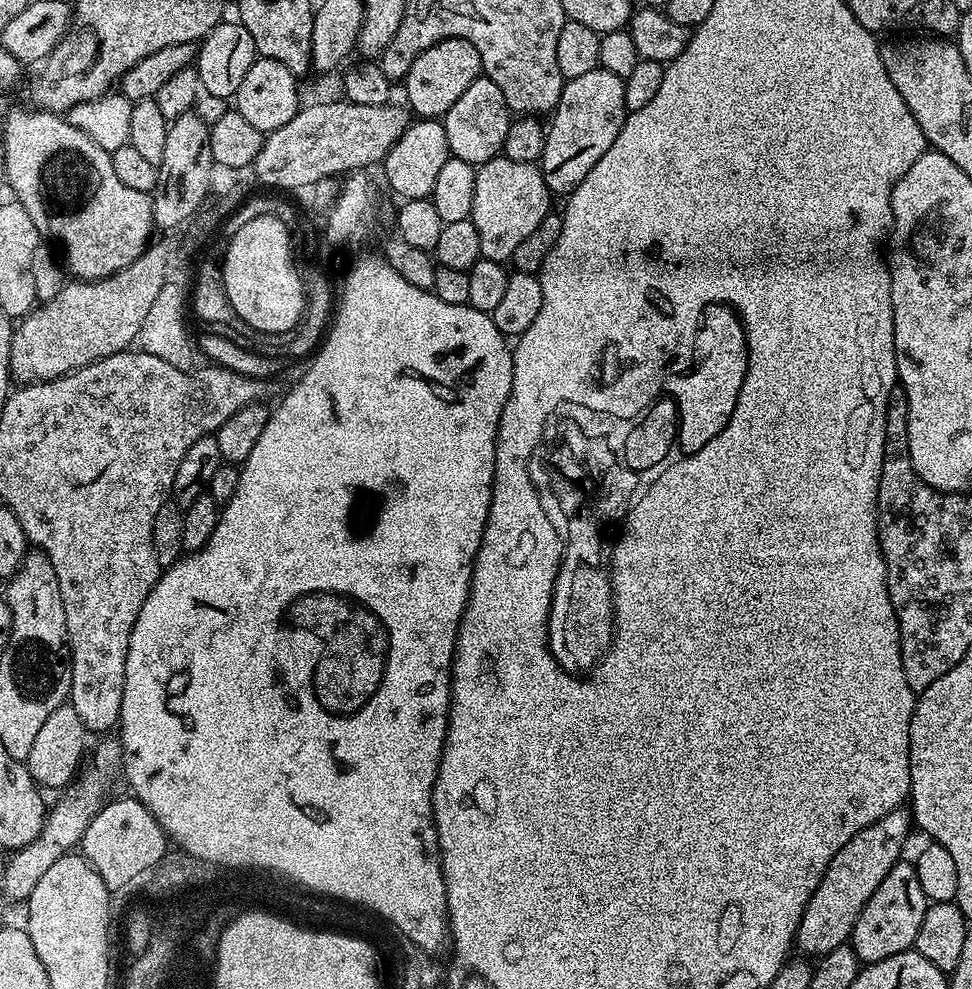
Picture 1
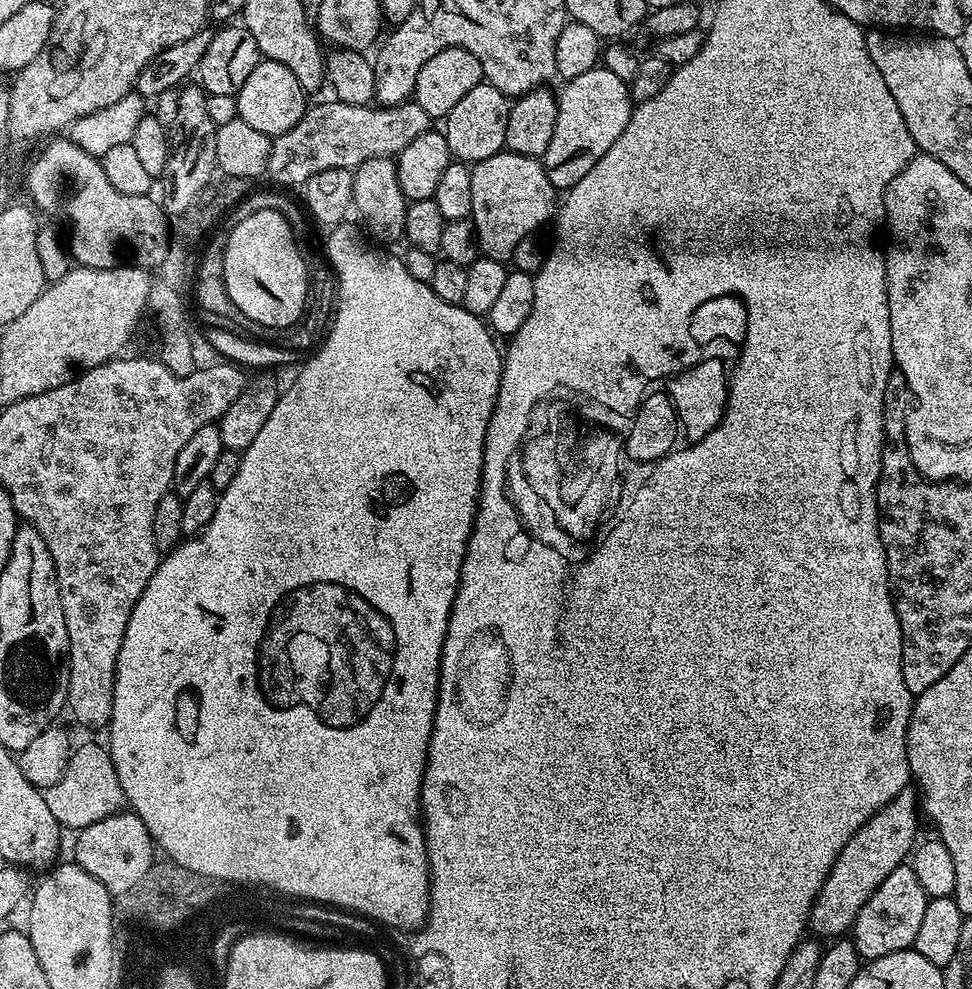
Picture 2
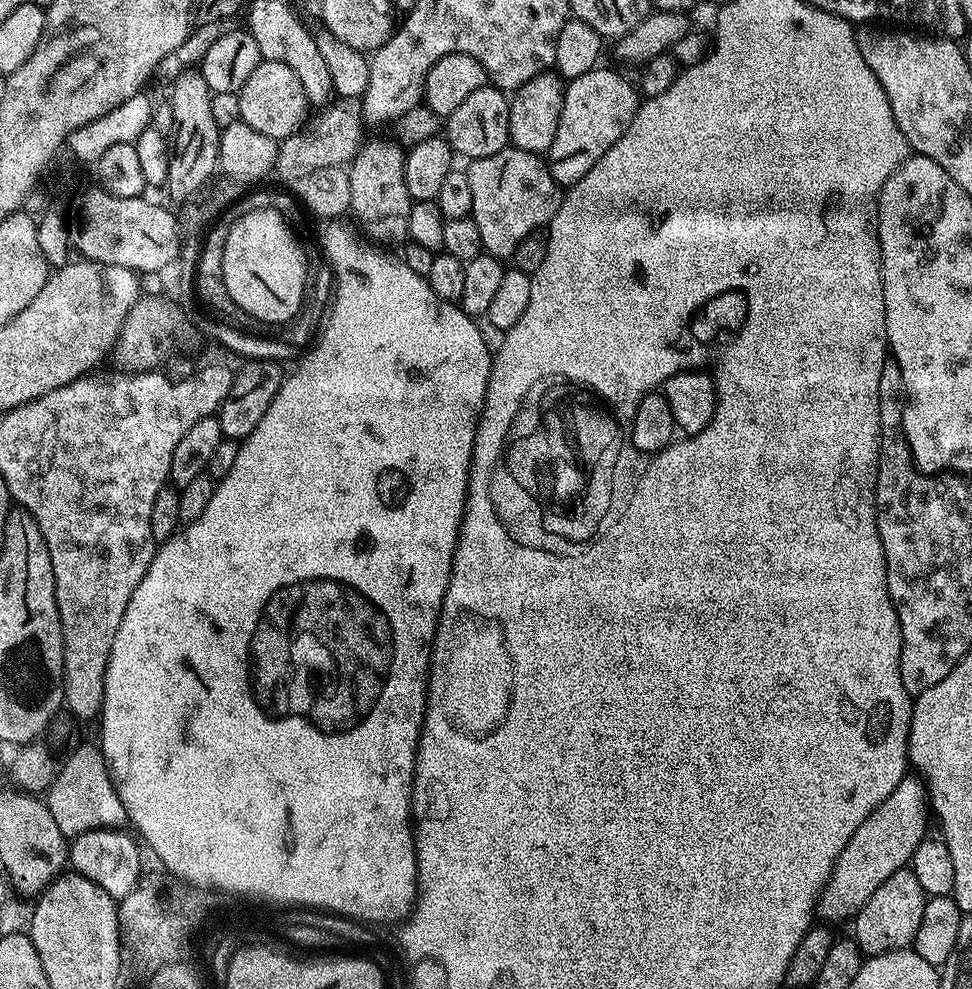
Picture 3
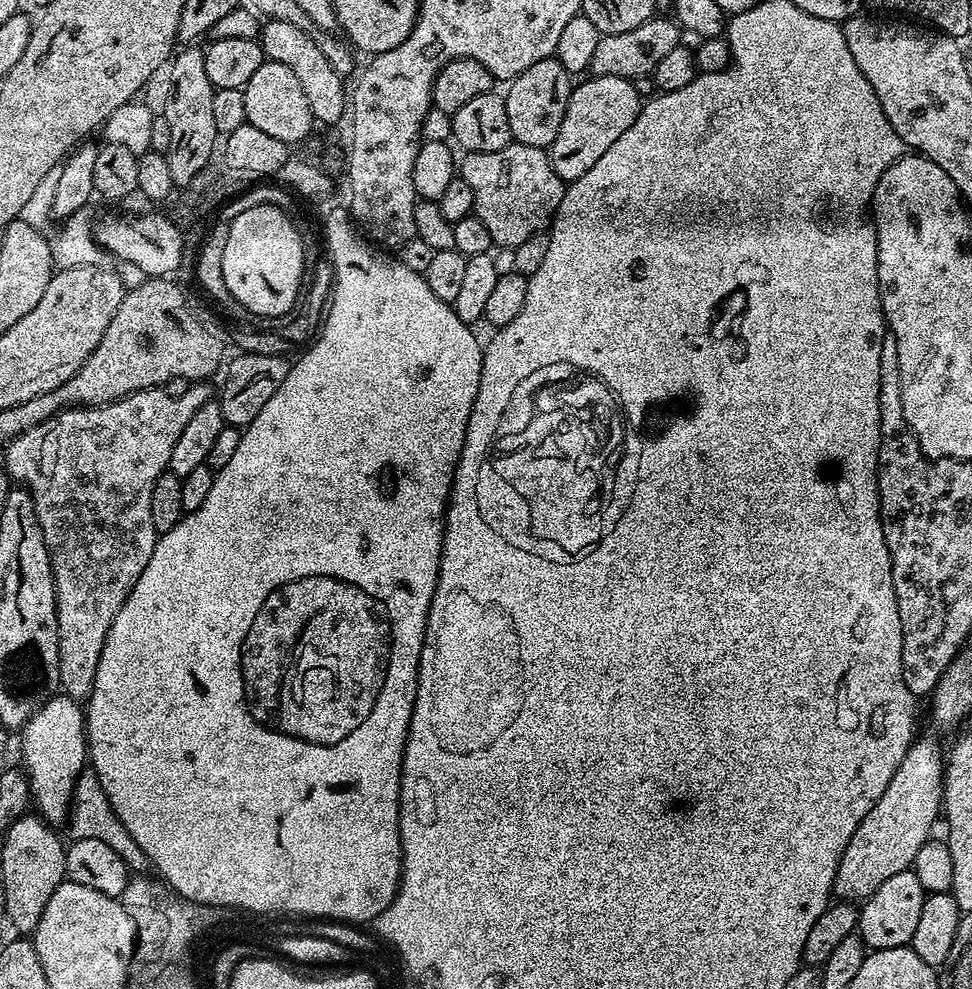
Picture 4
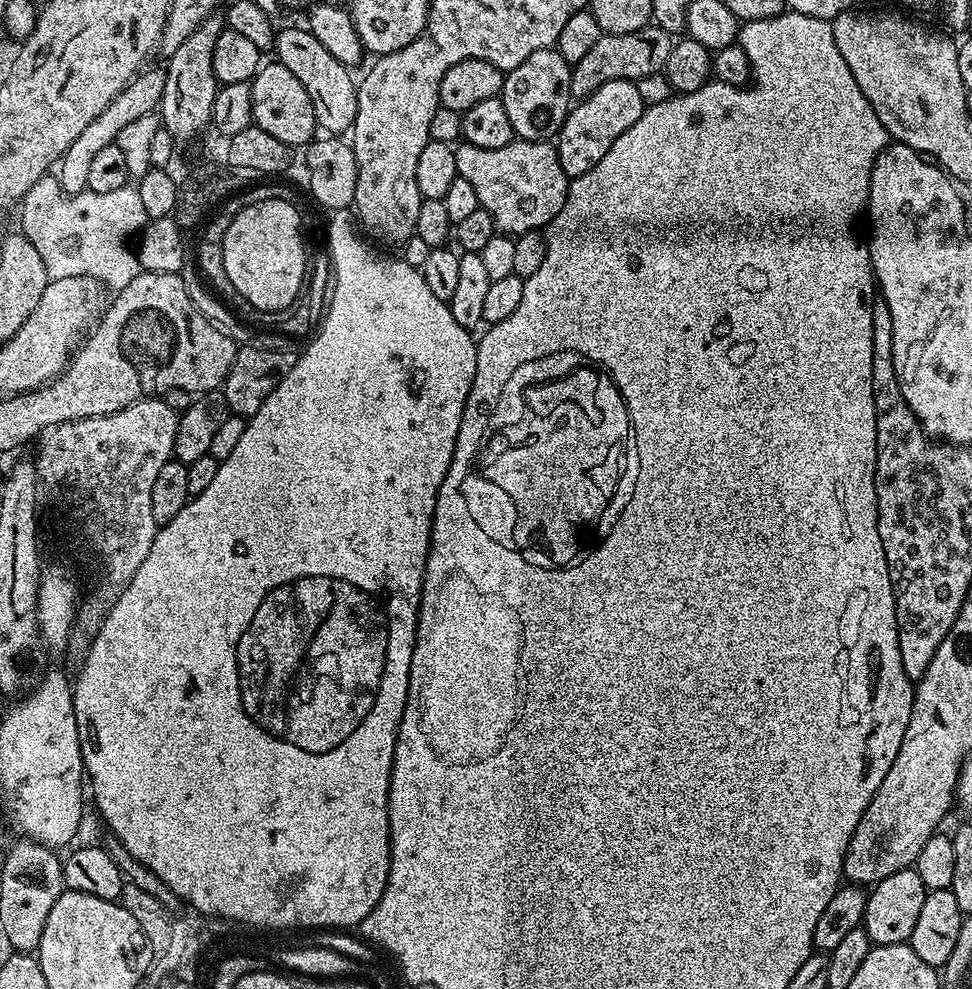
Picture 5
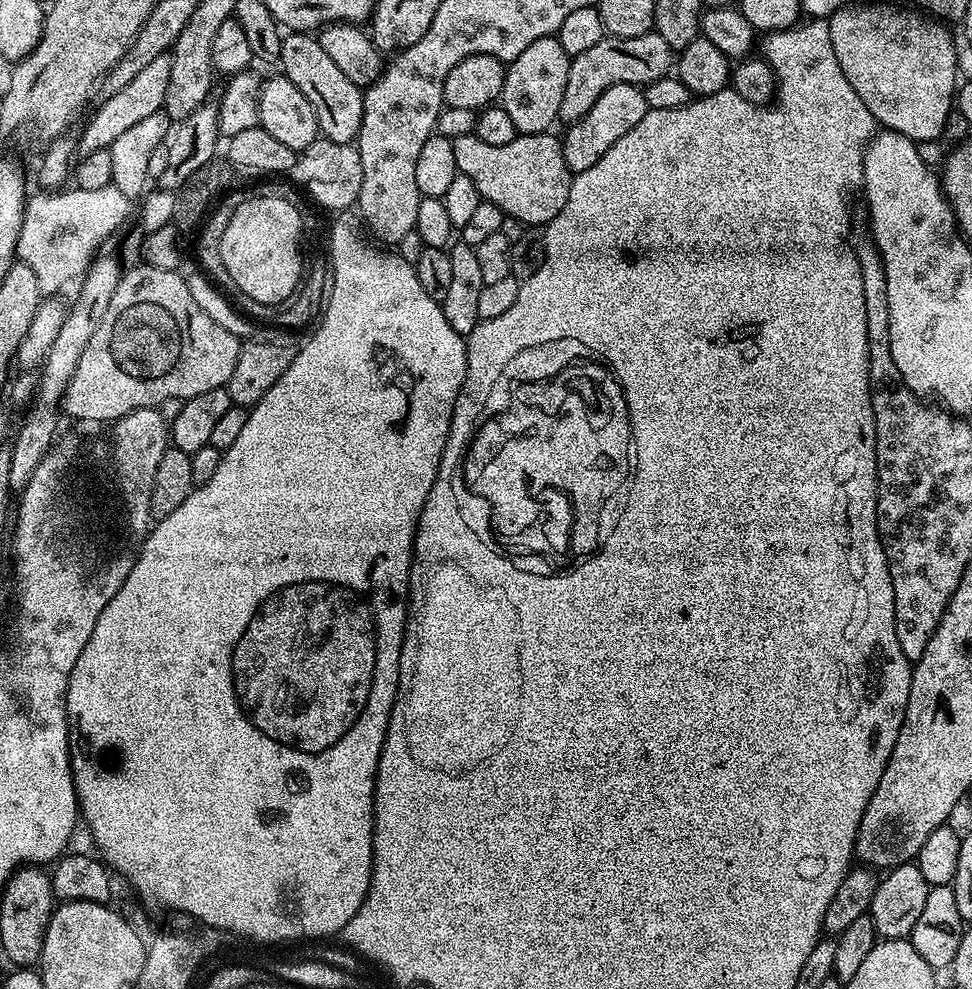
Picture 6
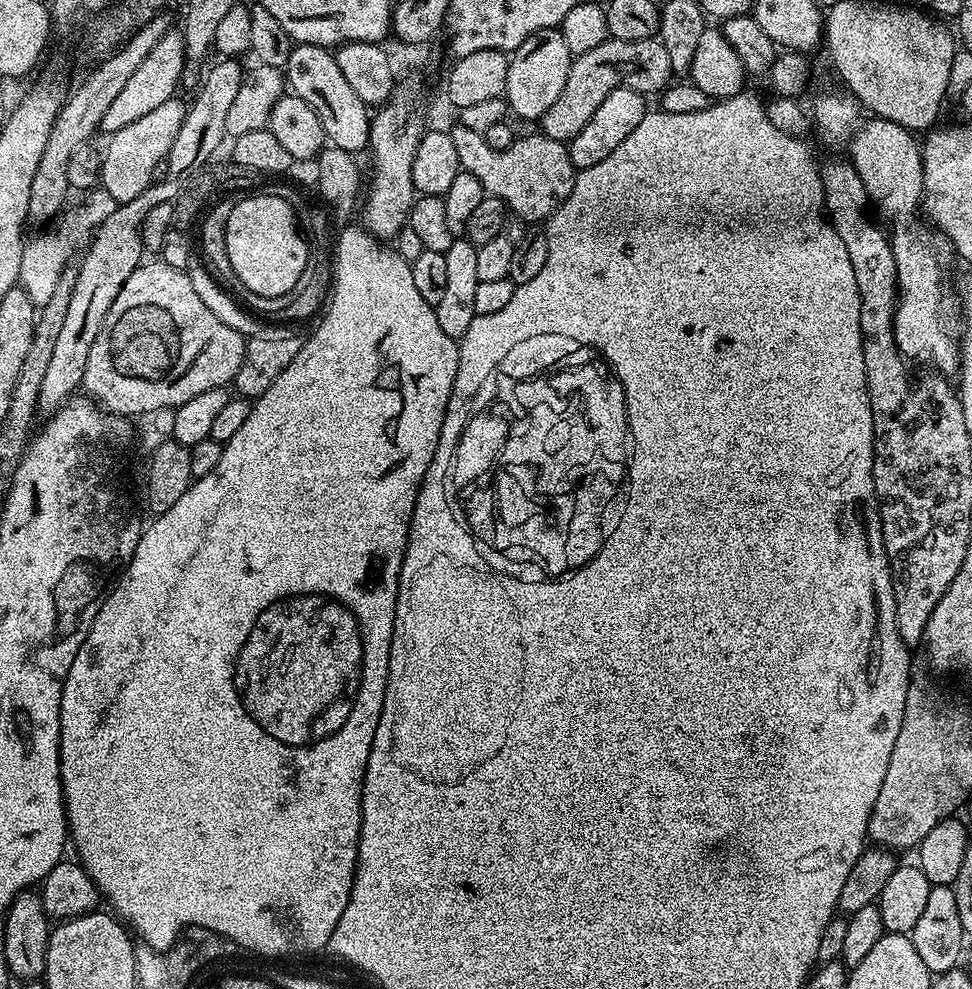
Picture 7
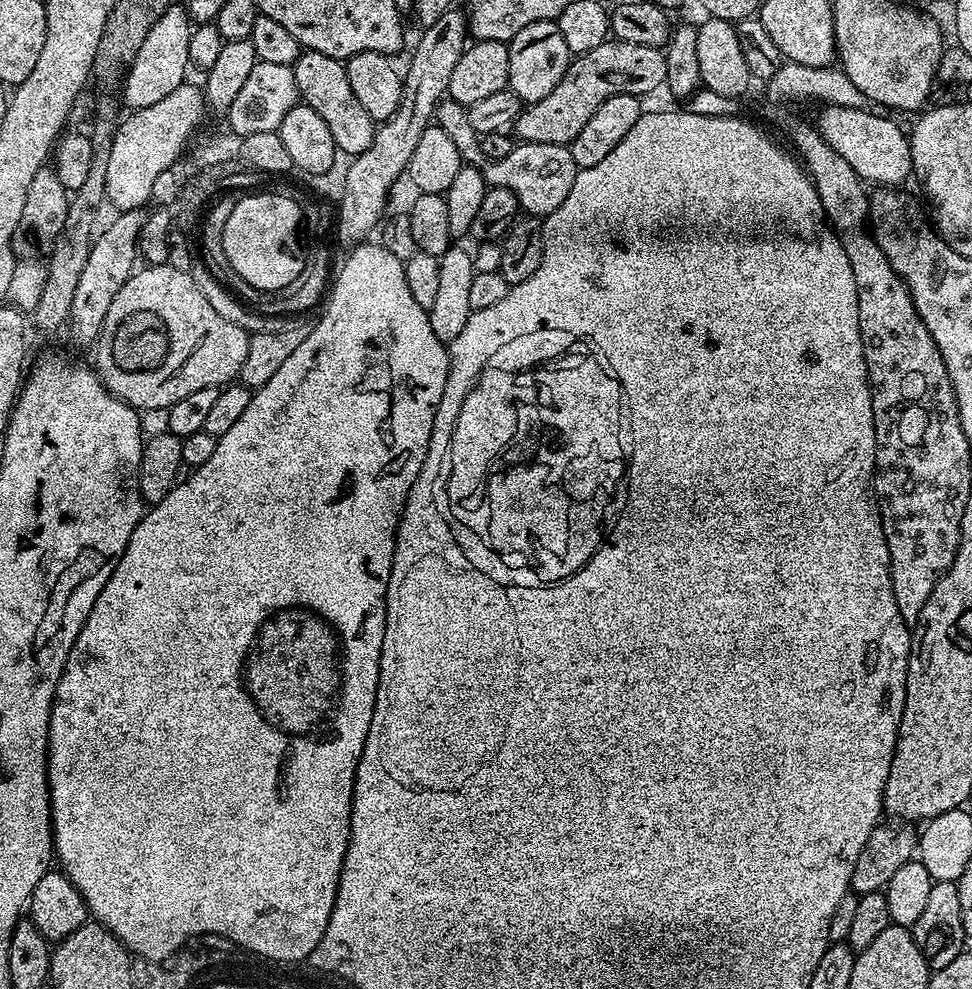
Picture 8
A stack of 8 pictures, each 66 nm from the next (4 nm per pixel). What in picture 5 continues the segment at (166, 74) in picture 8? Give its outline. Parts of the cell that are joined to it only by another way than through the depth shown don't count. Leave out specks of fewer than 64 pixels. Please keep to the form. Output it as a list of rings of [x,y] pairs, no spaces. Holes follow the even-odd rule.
[[[159,67],[151,68],[141,71],[127,88],[117,94],[114,102],[110,102],[110,106],[106,106],[106,110],[102,110],[102,114],[98,114],[98,118],[94,118],[94,122],[90,122],[90,126],[86,126],[86,130],[82,130],[82,134],[78,134],[78,138],[74,138],[74,142],[70,142],[70,146],[58,161],[58,179],[66,195],[74,196],[87,189],[93,159],[105,146],[116,143],[119,131],[124,126],[128,126],[130,122],[134,122],[144,115],[153,114],[159,109],[164,89],[164,74]]]

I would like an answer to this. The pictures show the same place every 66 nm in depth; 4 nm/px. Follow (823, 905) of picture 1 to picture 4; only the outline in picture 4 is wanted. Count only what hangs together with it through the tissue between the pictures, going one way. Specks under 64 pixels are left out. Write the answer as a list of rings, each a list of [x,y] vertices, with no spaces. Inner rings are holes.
[[[913,739],[902,766],[890,778],[890,786],[882,790],[882,798],[874,802],[870,814],[858,822],[858,830],[854,830],[854,838],[850,838],[838,862],[834,892],[841,901],[863,902],[886,878],[911,869],[918,850],[933,835],[936,819],[942,816],[945,763],[945,753],[934,741]]]

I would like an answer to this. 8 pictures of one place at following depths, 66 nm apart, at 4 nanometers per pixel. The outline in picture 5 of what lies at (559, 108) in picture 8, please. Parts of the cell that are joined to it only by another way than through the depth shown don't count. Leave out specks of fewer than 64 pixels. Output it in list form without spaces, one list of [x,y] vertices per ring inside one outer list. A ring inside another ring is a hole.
[[[649,26],[640,32],[630,34],[601,34],[598,42],[582,58],[582,62],[572,65],[573,97],[583,98],[594,94],[598,86],[606,86],[606,82],[615,80],[640,80],[655,72],[663,73],[666,58],[670,58],[673,37],[660,28]]]

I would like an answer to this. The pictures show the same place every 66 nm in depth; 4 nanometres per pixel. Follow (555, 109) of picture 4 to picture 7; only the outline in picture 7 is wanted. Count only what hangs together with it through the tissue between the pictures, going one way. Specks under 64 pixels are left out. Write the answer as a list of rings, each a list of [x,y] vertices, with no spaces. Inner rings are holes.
[[[547,28],[530,34],[510,53],[506,70],[506,97],[511,115],[521,116],[524,120],[539,121],[540,117],[554,106],[558,94],[562,94],[562,86],[566,86],[566,78],[570,74],[570,66],[574,57],[566,50],[566,41],[562,39],[559,28]]]

